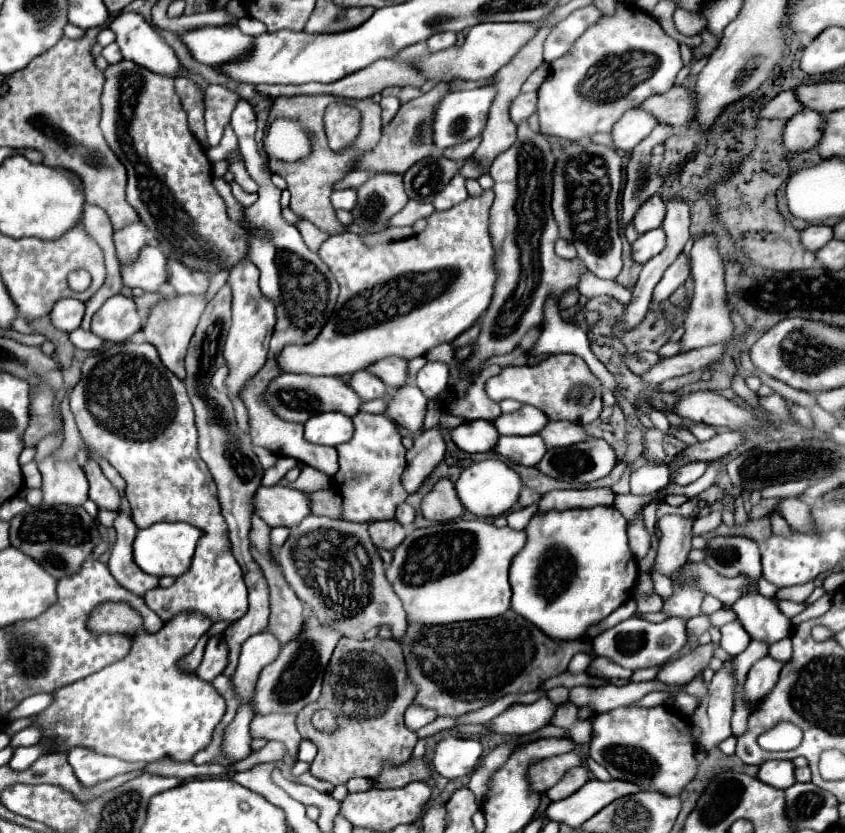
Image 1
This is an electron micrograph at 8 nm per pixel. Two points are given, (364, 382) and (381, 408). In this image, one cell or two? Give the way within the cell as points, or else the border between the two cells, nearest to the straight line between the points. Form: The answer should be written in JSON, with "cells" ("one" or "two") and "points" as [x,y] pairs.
{"cells":"two","points":[[364,402],[376,400],[377,398],[386,397]]}

